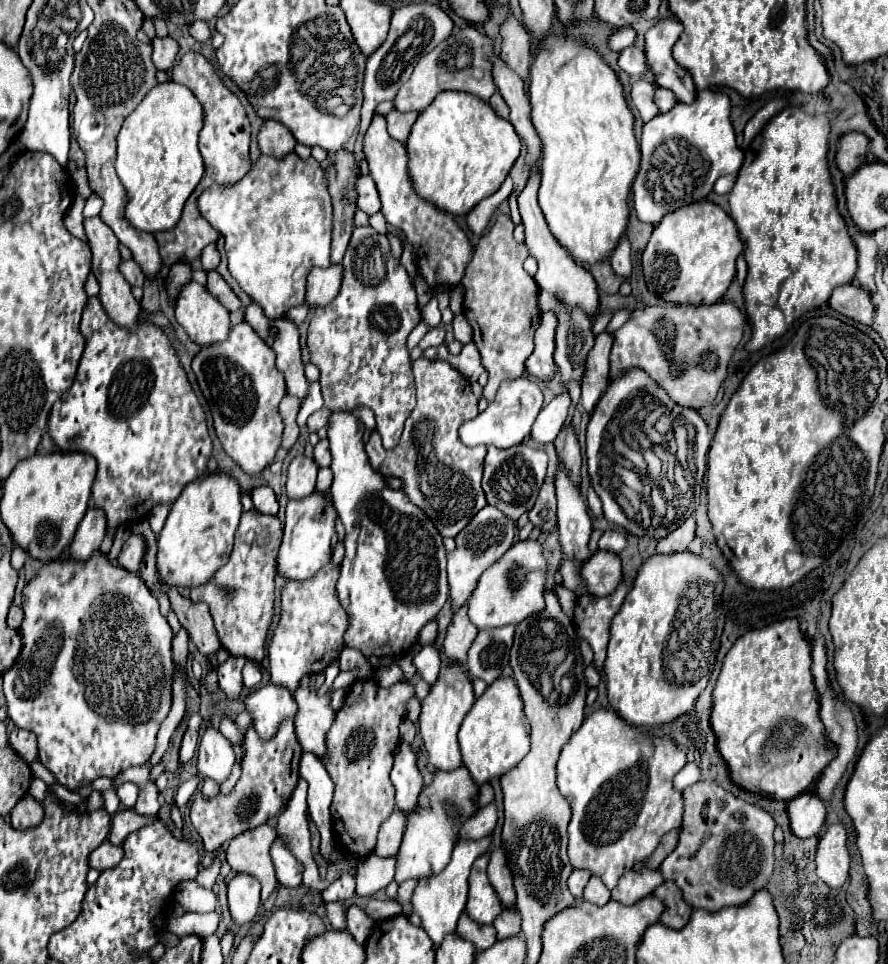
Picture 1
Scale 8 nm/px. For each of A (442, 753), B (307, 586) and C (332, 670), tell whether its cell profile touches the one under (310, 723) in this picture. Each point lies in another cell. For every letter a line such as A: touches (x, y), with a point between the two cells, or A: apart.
A: apart
B: touches (304, 677)
C: touches (321, 686)

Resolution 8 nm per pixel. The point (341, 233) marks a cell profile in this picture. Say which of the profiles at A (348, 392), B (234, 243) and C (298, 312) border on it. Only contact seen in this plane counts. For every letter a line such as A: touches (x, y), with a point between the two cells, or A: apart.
A: touches (347, 245)
B: touches (332, 215)
C: apart

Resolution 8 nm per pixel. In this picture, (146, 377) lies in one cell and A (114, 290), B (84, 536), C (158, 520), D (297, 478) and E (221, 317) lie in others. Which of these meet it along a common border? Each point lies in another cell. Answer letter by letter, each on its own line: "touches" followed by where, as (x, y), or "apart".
A: touches (116, 322)
B: touches (103, 512)
C: touches (155, 506)
D: apart
E: apart

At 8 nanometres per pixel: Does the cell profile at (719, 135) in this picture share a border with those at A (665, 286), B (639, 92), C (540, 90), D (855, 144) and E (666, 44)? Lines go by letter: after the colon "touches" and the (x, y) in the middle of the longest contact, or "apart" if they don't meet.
A: touches (679, 208)
B: touches (652, 118)
C: touches (638, 170)
D: apart
E: touches (688, 102)

